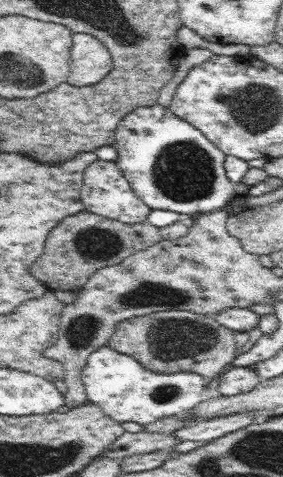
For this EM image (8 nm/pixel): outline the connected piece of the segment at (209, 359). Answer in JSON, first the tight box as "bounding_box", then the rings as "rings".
{"bounding_box":[108,310,237,379],"rings":[[[168,310],[150,315],[133,317],[121,321],[116,331],[108,340],[108,346],[120,353],[126,353],[137,359],[148,369],[161,371],[162,373],[174,373],[178,370],[190,370],[202,374],[207,379],[218,376],[226,363],[231,363],[237,356],[236,333],[226,327],[220,326],[207,314],[197,314],[191,311]]]}

